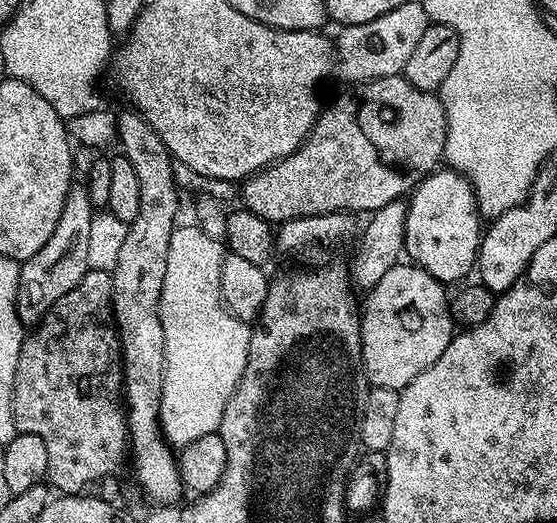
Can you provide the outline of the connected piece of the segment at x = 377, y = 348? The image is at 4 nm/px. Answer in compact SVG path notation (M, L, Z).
M399 261L380 277L360 307L362 368L370 387L401 393L428 365L436 365L440 353L454 340L456 324L450 316L447 288L423 267Z

